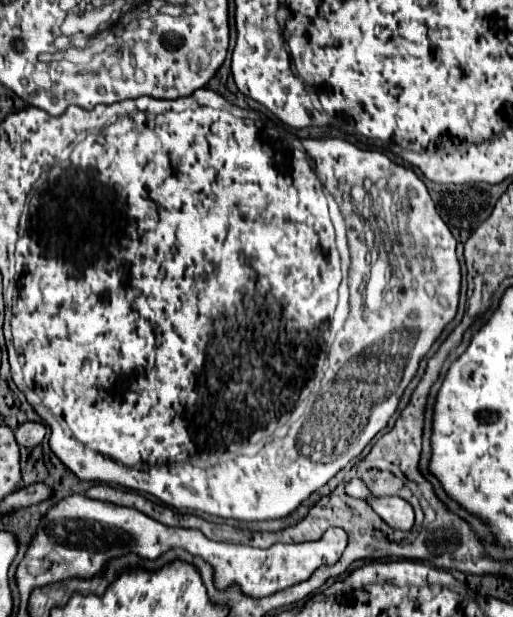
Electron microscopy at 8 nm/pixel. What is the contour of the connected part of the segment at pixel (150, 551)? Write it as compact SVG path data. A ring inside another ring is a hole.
M70 495L54 505L46 517L40 521L34 541L24 555L16 571L16 581L22 599L30 599L36 587L46 587L50 583L66 581L72 577L90 579L104 571L110 559L126 553L136 553L142 559L158 559L170 549L184 549L192 555L202 557L214 569L216 589L226 589L238 585L248 597L266 597L306 581L320 565L334 565L348 545L348 533L340 527L330 527L318 541L310 543L276 543L268 549L256 549L250 545L232 545L222 541L212 541L198 529L168 527L160 521L140 513L132 507L118 507L114 503L96 501L86 495Z

